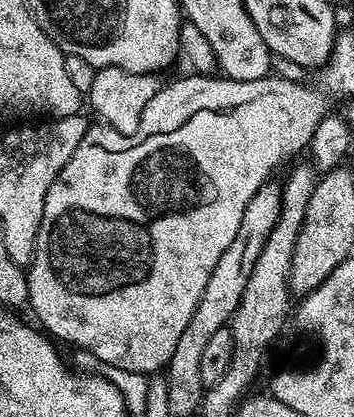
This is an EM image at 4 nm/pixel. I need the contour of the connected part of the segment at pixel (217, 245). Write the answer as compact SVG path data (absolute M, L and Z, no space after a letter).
M192 72L186 75L186 78L177 78L174 82L166 81L161 91L151 96L147 108L143 108L141 123L135 133L120 134L104 124L90 125L75 152L71 152L71 160L63 164L63 172L55 176L55 184L47 188L33 260L27 267L27 306L33 309L34 316L38 318L36 321L46 335L52 336L58 343L70 342L73 348L93 353L101 364L146 376L152 375L152 370L164 371L168 367L171 352L175 352L175 344L179 344L179 336L183 336L183 328L187 328L207 288L207 280L211 280L211 272L215 272L215 264L219 264L219 256L231 248L231 240L235 240L235 232L239 232L239 224L243 224L243 212L247 204L251 204L251 196L255 196L255 192L270 181L269 173L276 166L283 165L292 154L300 150L302 153L308 147L311 136L315 136L315 128L319 128L319 120L323 120L331 110L328 96L319 87L309 86L308 81L292 83L276 76L259 80L231 80L224 76Z

